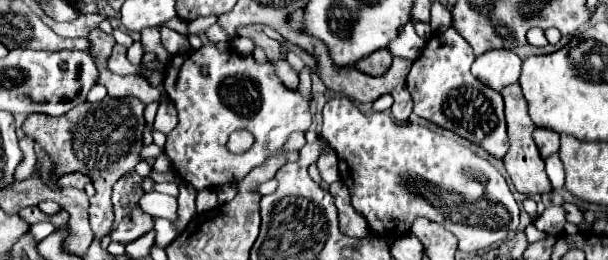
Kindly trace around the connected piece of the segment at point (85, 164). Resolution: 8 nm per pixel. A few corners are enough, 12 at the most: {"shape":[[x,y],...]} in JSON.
{"shape":[[83,103],[23,123],[55,161],[52,182],[95,183],[89,223],[111,233],[111,187],[139,163],[145,105]]}

